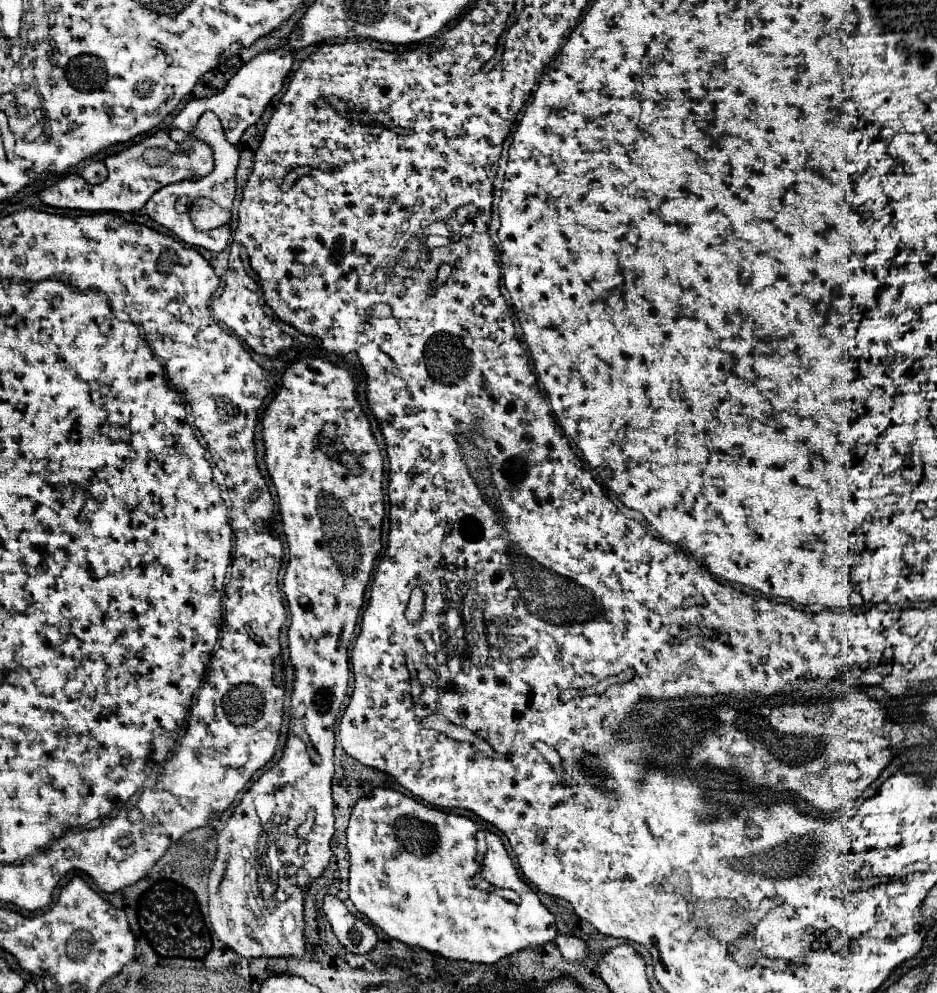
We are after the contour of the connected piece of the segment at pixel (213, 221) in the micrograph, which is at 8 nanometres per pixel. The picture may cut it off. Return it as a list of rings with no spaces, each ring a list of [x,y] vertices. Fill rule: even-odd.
[[[200,198],[200,200],[192,202],[190,218],[192,218],[194,228],[204,232],[204,230],[212,230],[212,228],[218,228],[218,226],[230,222],[230,212],[226,212],[224,208],[220,208],[212,200]]]

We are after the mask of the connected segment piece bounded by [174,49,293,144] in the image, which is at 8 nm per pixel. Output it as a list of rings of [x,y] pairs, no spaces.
[[[278,49],[275,51],[266,51],[264,54],[258,54],[256,58],[252,58],[248,64],[244,64],[236,74],[234,78],[226,84],[224,92],[216,94],[216,96],[210,96],[210,98],[200,98],[200,100],[190,100],[184,110],[174,118],[174,126],[176,128],[182,128],[184,132],[192,132],[200,120],[200,116],[206,112],[206,110],[212,110],[214,114],[218,114],[220,122],[222,122],[222,128],[224,128],[224,134],[226,134],[226,140],[230,144],[238,144],[242,132],[256,124],[260,120],[260,116],[264,114],[266,106],[270,104],[272,96],[278,94],[284,86],[284,80],[286,76],[290,74],[293,64],[292,52],[284,49]]]

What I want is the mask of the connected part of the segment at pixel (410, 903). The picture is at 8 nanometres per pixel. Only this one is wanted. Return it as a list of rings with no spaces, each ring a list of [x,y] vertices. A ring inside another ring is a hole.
[[[374,788],[356,802],[346,830],[352,904],[390,938],[420,946],[448,960],[496,964],[504,956],[552,942],[558,936],[555,917],[540,902],[538,894],[520,880],[498,834],[486,830],[486,852],[476,860],[478,832],[478,824],[468,816],[438,810],[392,788]],[[478,882],[484,884],[482,890],[478,890]]]

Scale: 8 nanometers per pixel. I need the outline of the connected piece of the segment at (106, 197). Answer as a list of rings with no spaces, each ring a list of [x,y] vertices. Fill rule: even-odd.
[[[160,130],[142,142],[126,148],[124,152],[112,154],[106,158],[108,164],[108,178],[92,186],[78,174],[70,174],[62,178],[56,186],[46,188],[40,192],[40,198],[44,204],[56,206],[56,208],[76,208],[76,210],[88,210],[88,212],[134,212],[140,210],[148,198],[158,192],[162,186],[170,182],[182,182],[182,180],[194,180],[204,178],[214,168],[214,152],[206,142],[202,140],[188,140],[188,142],[174,142],[166,130]],[[146,154],[158,154],[158,160],[146,160]]]

